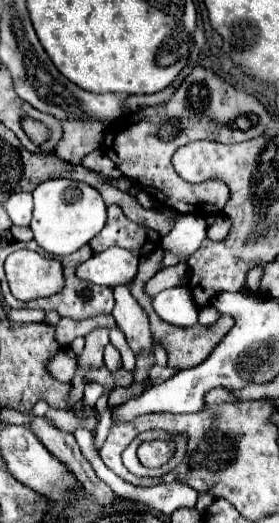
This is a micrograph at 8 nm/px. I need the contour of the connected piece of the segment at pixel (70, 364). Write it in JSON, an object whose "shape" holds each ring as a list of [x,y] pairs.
{"shape":[[[62,347],[58,351],[58,355],[50,361],[48,371],[52,373],[54,379],[58,379],[62,383],[70,383],[72,377],[74,377],[74,371],[76,371],[76,355],[74,355],[74,351],[70,347]]]}

